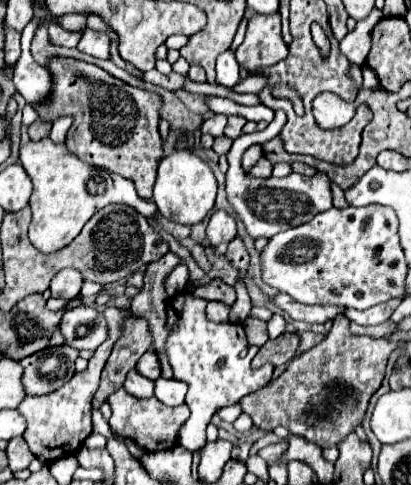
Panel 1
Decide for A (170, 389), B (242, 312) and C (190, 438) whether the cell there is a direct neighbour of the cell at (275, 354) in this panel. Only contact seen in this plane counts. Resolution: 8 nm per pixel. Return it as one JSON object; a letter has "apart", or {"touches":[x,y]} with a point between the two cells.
{"A":"apart","B":"apart","C":{"touches":[263,364]}}

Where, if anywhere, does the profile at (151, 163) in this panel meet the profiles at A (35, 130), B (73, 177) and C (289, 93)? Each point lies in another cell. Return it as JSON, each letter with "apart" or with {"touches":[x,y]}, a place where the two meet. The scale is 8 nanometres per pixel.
{"A":{"touches":[44,119]},"B":{"touches":[109,171]},"C":"apart"}

